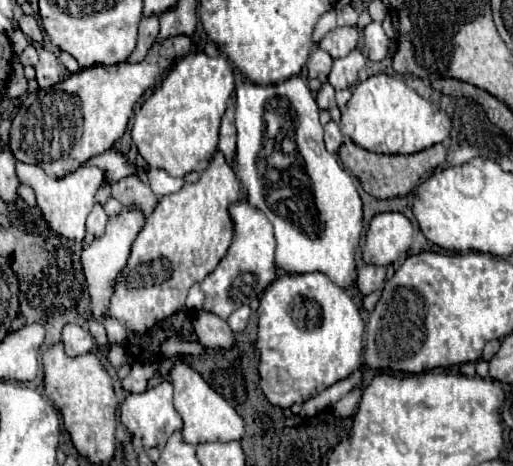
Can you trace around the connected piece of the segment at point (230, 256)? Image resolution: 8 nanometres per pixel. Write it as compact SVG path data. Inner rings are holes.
M241 190L241 200L229 206L229 216L233 220L233 230L235 230L233 242L223 260L217 264L217 268L201 282L205 292L203 310L213 312L221 318L227 318L239 306L257 298L275 280L275 262L273 262L275 238L273 238L273 226L267 220L267 216L259 208L249 204L247 194L243 190Z

